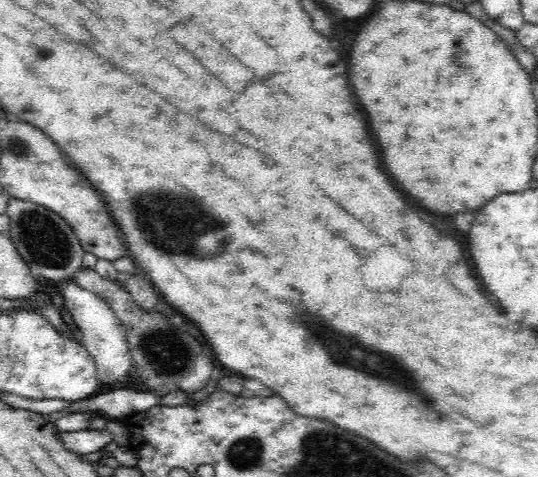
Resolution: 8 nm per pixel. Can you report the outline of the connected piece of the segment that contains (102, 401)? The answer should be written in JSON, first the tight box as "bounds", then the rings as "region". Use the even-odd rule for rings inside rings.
{"bounds":[43,388,162,422],"region":[[[119,388],[106,393],[96,393],[84,400],[72,402],[72,404],[61,411],[43,414],[45,421],[56,422],[65,415],[83,411],[101,411],[102,415],[125,421],[132,414],[160,404],[162,396],[151,392],[137,392],[131,389]]]}

